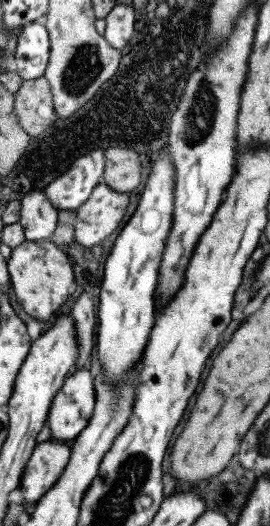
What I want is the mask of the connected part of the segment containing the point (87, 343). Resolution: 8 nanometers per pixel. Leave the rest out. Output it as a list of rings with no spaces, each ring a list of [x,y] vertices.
[[[81,294],[70,309],[70,315],[76,328],[77,361],[72,371],[91,367],[93,359],[89,358],[94,348],[93,328],[95,328],[95,308],[89,294]]]

